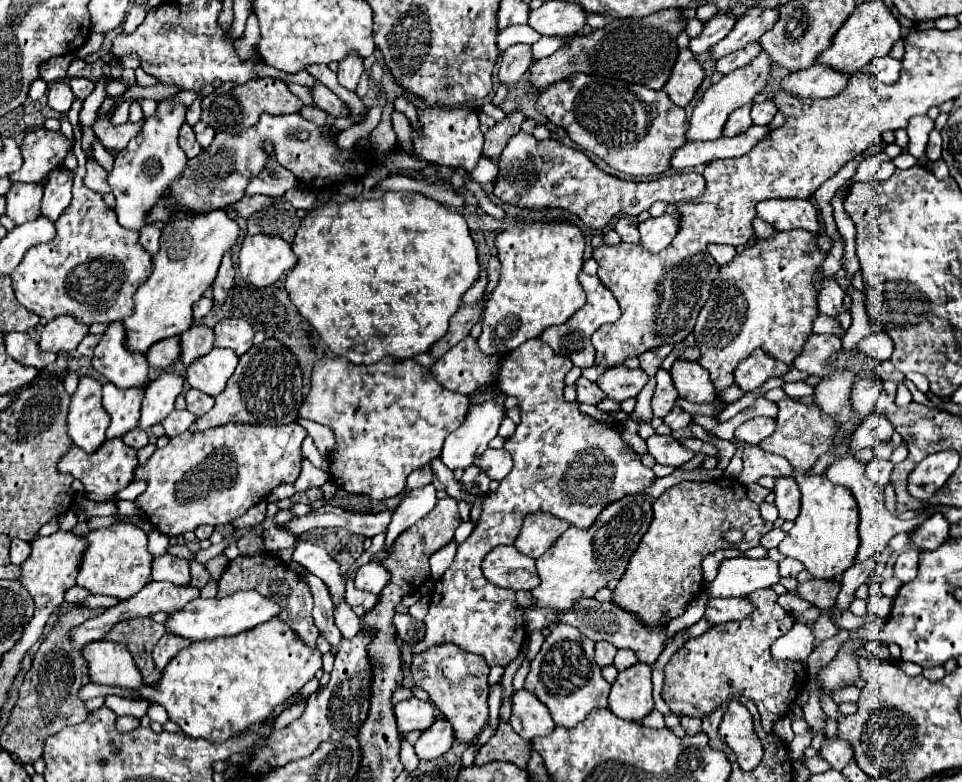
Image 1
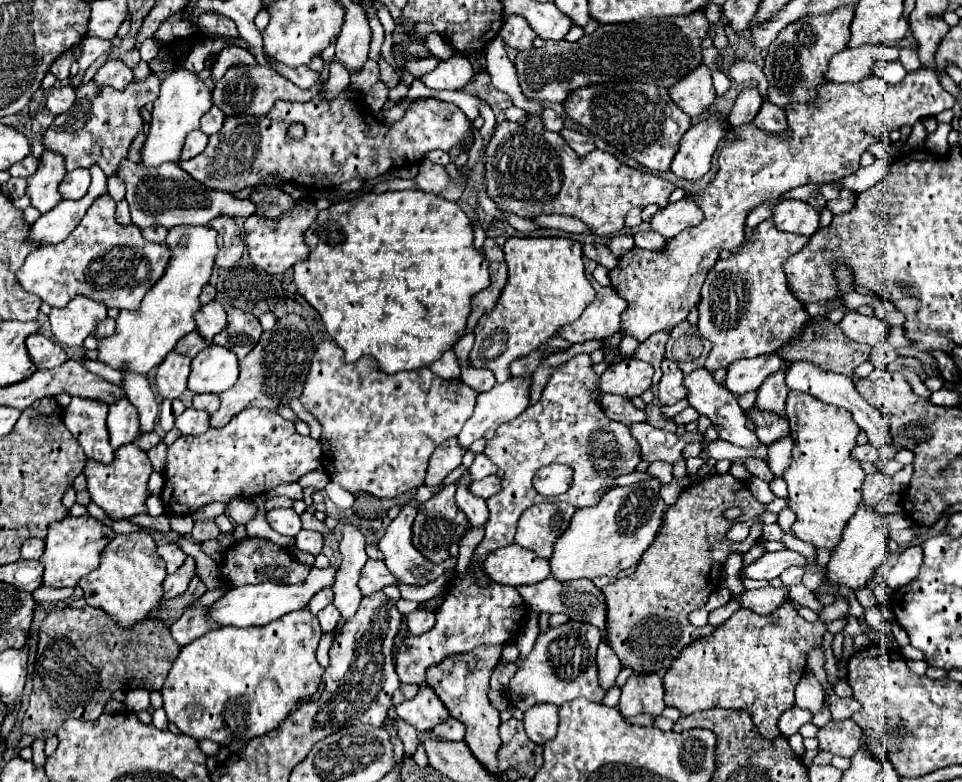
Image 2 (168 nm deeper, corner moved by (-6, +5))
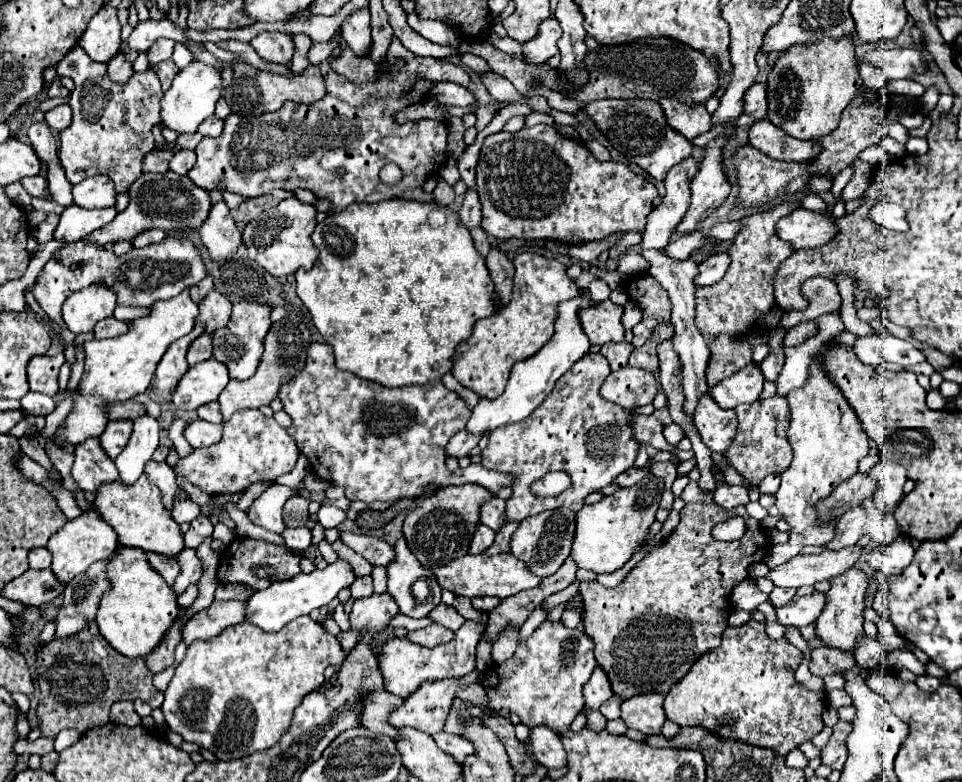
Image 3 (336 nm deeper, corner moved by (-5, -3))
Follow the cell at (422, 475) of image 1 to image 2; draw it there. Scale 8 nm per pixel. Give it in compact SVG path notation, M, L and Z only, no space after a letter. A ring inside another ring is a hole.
M456 438L440 444L436 448L436 452L430 456L424 486L438 486L452 470L456 470L460 466L462 456L464 456L464 450L458 446Z

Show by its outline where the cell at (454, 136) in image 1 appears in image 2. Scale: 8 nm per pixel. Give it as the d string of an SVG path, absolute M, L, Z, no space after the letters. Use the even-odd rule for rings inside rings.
M342 92L332 102L324 102L320 96L306 104L280 100L266 116L226 118L222 130L210 136L206 150L192 160L180 160L180 168L206 188L230 194L258 184L270 172L278 172L284 180L306 188L322 190L326 186L326 190L334 190L340 182L352 178L370 180L390 168L418 162L430 150L450 152L454 146L460 146L468 152L472 142L472 122L450 102L420 98L408 106L402 120L386 126L368 114L360 102L348 102L346 92ZM292 122L306 126L302 140L288 142L286 130Z

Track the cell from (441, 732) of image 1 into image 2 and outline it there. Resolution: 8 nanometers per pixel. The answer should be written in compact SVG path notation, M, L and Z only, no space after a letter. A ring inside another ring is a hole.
M448 718L444 724L432 728L432 736L436 736L438 740L460 742L460 740L464 740L464 724L458 722L456 718Z

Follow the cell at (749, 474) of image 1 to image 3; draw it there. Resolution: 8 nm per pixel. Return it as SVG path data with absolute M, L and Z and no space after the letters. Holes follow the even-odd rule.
M705 394L695 410L695 426L703 444L723 454L737 434L737 416L733 410L719 408L717 402Z

